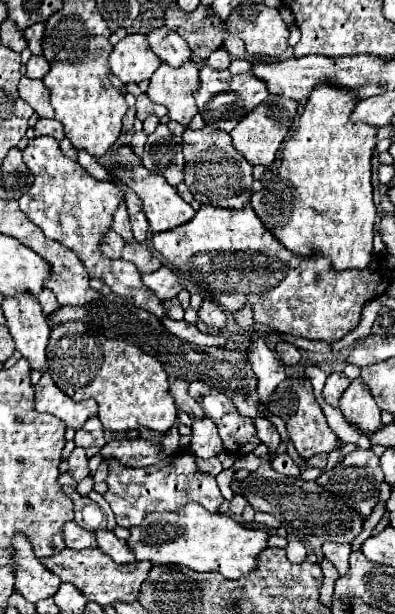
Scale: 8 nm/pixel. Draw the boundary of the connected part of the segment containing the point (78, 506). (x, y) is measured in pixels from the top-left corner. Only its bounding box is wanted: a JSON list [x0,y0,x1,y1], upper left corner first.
[62,486,88,524]

